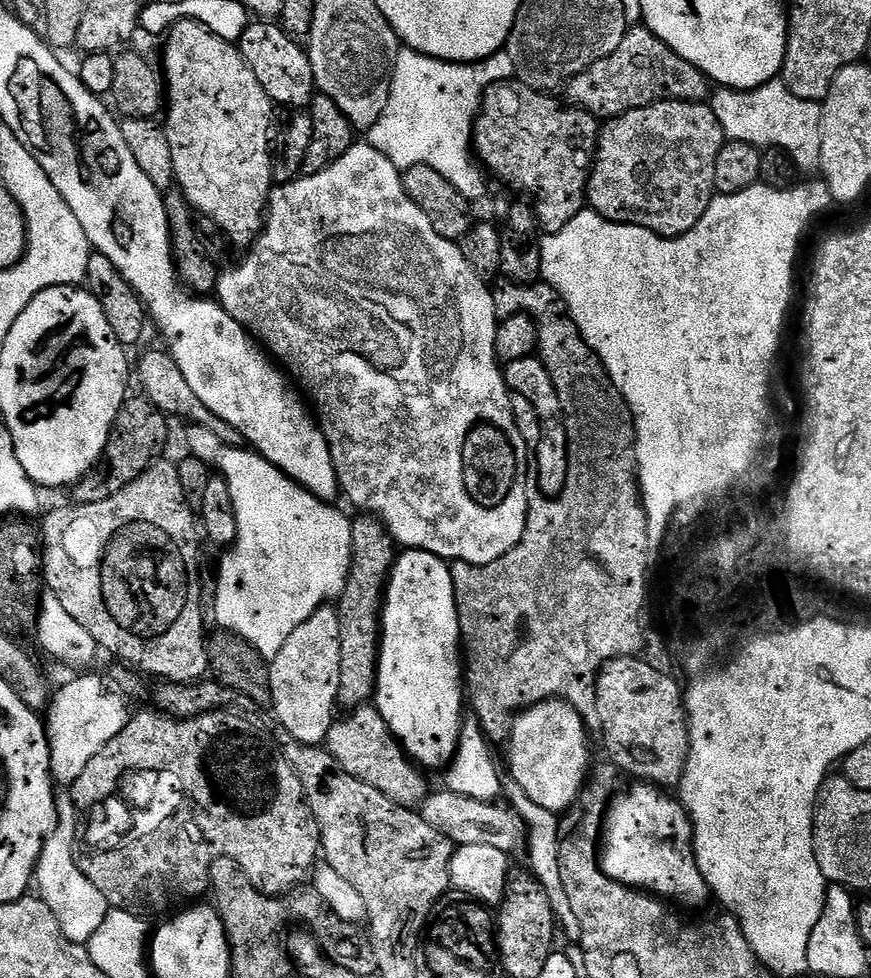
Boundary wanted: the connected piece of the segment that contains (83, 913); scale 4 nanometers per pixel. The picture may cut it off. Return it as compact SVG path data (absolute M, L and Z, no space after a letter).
M60 794L56 797L56 819L54 821L52 833L44 842L44 849L40 852L40 861L36 863L34 873L34 888L37 888L39 899L50 906L50 914L58 918L58 926L62 926L62 934L70 938L70 942L87 945L90 938L98 931L98 926L106 922L106 914L110 910L106 898L82 874L82 870L76 861L76 851L74 842L76 841L76 829L78 827L78 817L76 815L76 805L68 794Z

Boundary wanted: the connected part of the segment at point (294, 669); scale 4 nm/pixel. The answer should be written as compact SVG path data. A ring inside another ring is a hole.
M335 607L320 608L286 638L282 650L271 657L268 666L271 711L276 711L279 727L303 744L323 745L338 712L338 670L342 670L339 625Z

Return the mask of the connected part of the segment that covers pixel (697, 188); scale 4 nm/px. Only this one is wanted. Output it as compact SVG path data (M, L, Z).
M659 100L657 104L651 104L645 108L630 110L629 112L623 112L620 116L611 117L601 127L600 138L596 142L596 155L592 161L592 170L588 174L587 207L591 211L598 213L602 218L606 218L615 224L633 224L639 228L650 230L659 236L669 238L685 236L687 232L694 230L694 226L698 226L702 214L706 214L706 210L710 206L716 192L714 186L714 162L718 162L718 150L722 150L725 143L726 137L718 118L712 113L711 107L704 102L695 104L694 102L682 102L681 100Z

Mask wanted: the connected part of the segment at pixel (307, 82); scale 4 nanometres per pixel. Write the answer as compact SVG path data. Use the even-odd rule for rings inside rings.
M252 22L242 34L238 47L246 66L254 70L254 78L262 90L266 90L273 105L280 104L287 110L304 110L311 105L314 93L317 91L316 79L312 73L312 63L307 51L301 45L293 42L279 23Z

